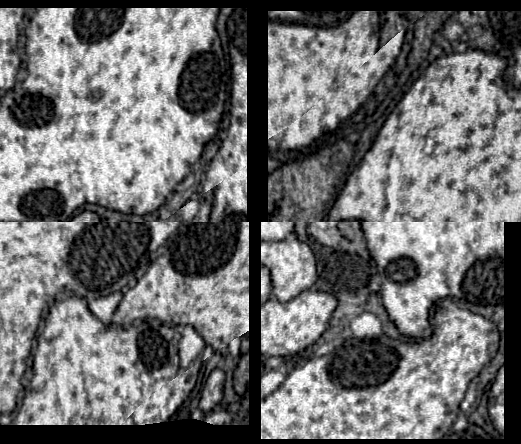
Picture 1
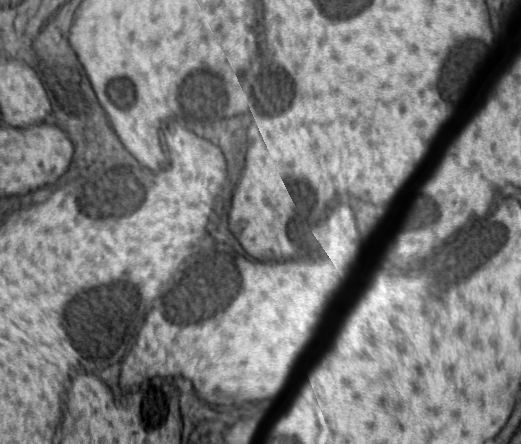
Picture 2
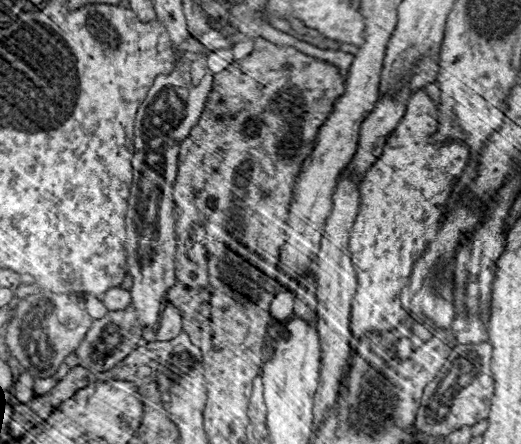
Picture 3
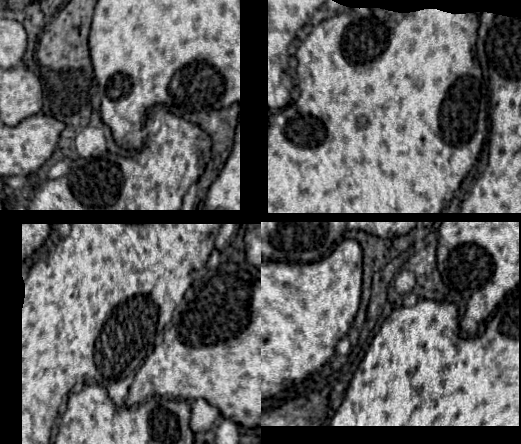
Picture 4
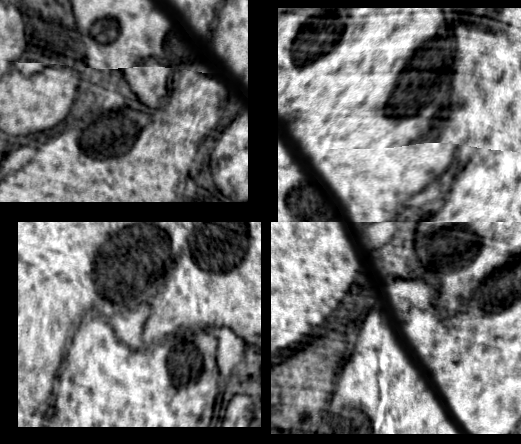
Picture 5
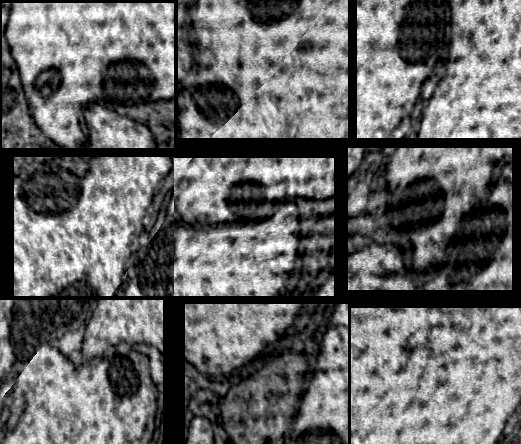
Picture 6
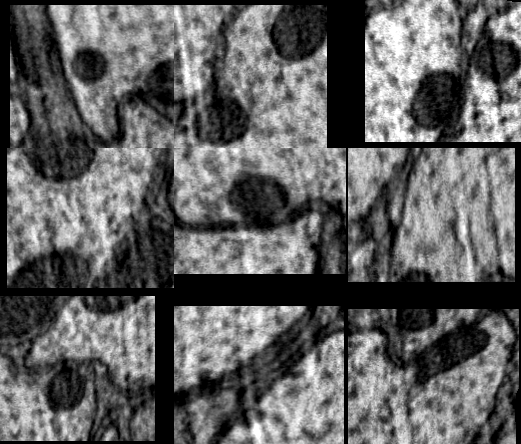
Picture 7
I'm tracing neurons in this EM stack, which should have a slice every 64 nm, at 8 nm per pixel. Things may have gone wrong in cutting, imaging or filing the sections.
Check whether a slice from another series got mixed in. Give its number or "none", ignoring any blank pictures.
3

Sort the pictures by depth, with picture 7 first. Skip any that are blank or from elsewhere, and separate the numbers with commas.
7, 2, 6, 5, 1, 4

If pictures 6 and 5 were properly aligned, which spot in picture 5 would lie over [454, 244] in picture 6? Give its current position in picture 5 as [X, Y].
[480, 286]

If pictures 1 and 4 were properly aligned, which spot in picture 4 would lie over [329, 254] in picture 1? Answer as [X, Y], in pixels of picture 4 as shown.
[56, 78]

